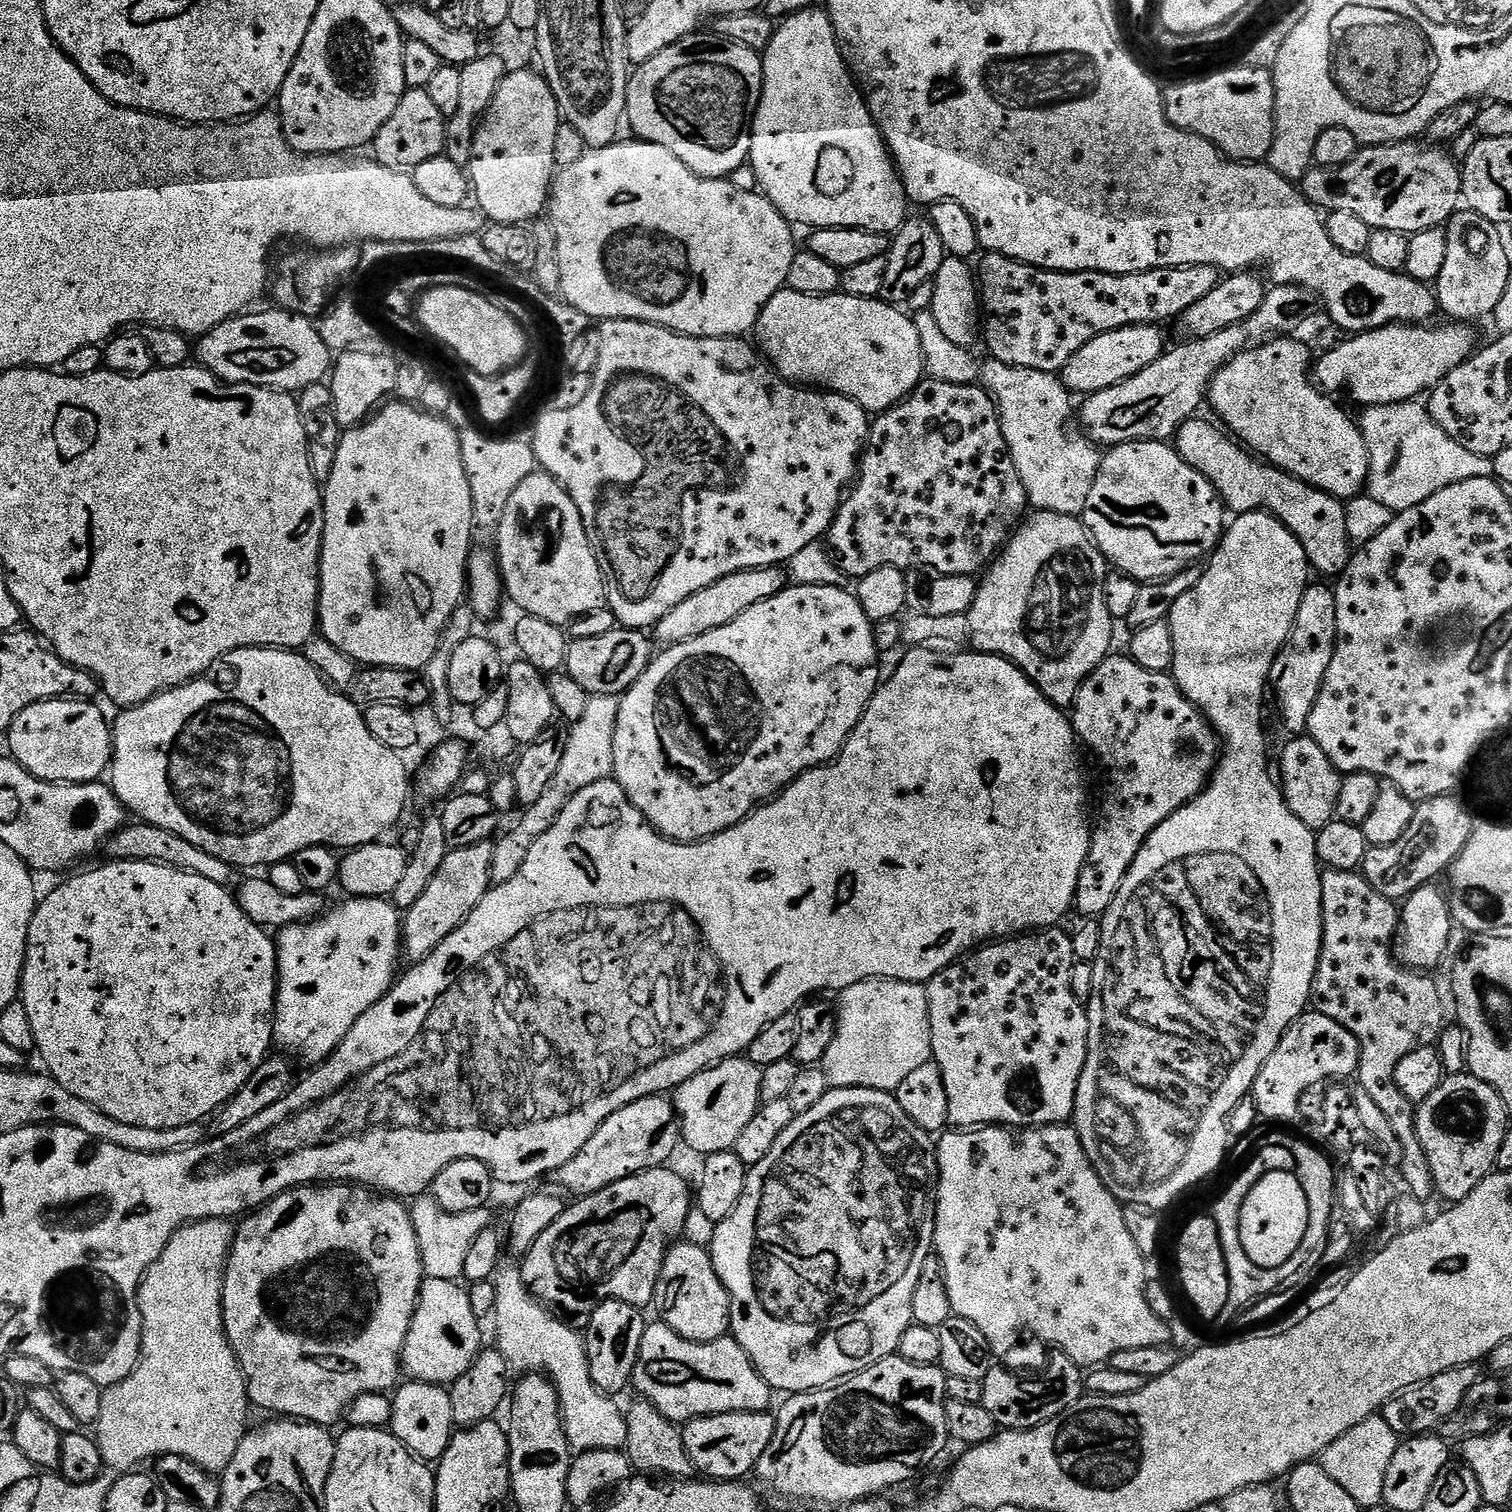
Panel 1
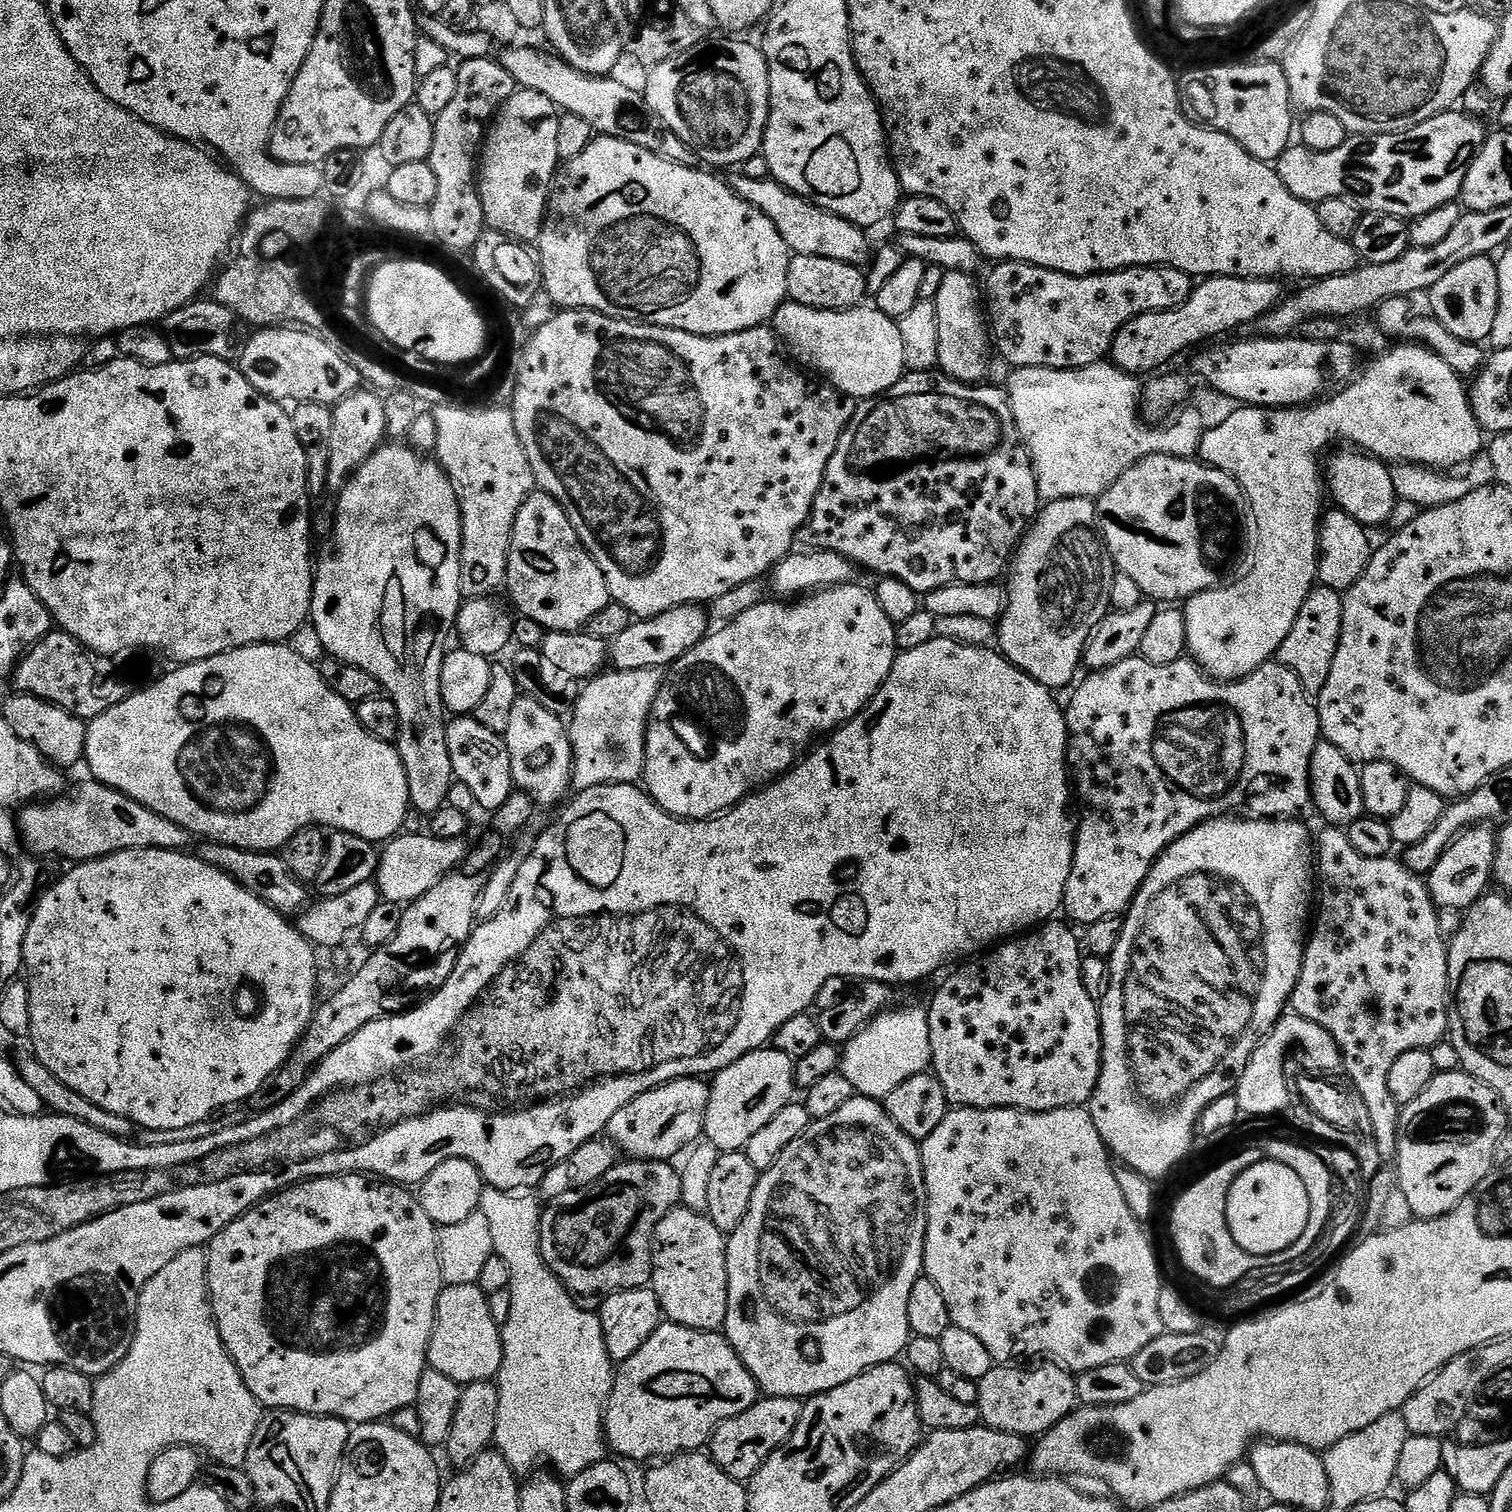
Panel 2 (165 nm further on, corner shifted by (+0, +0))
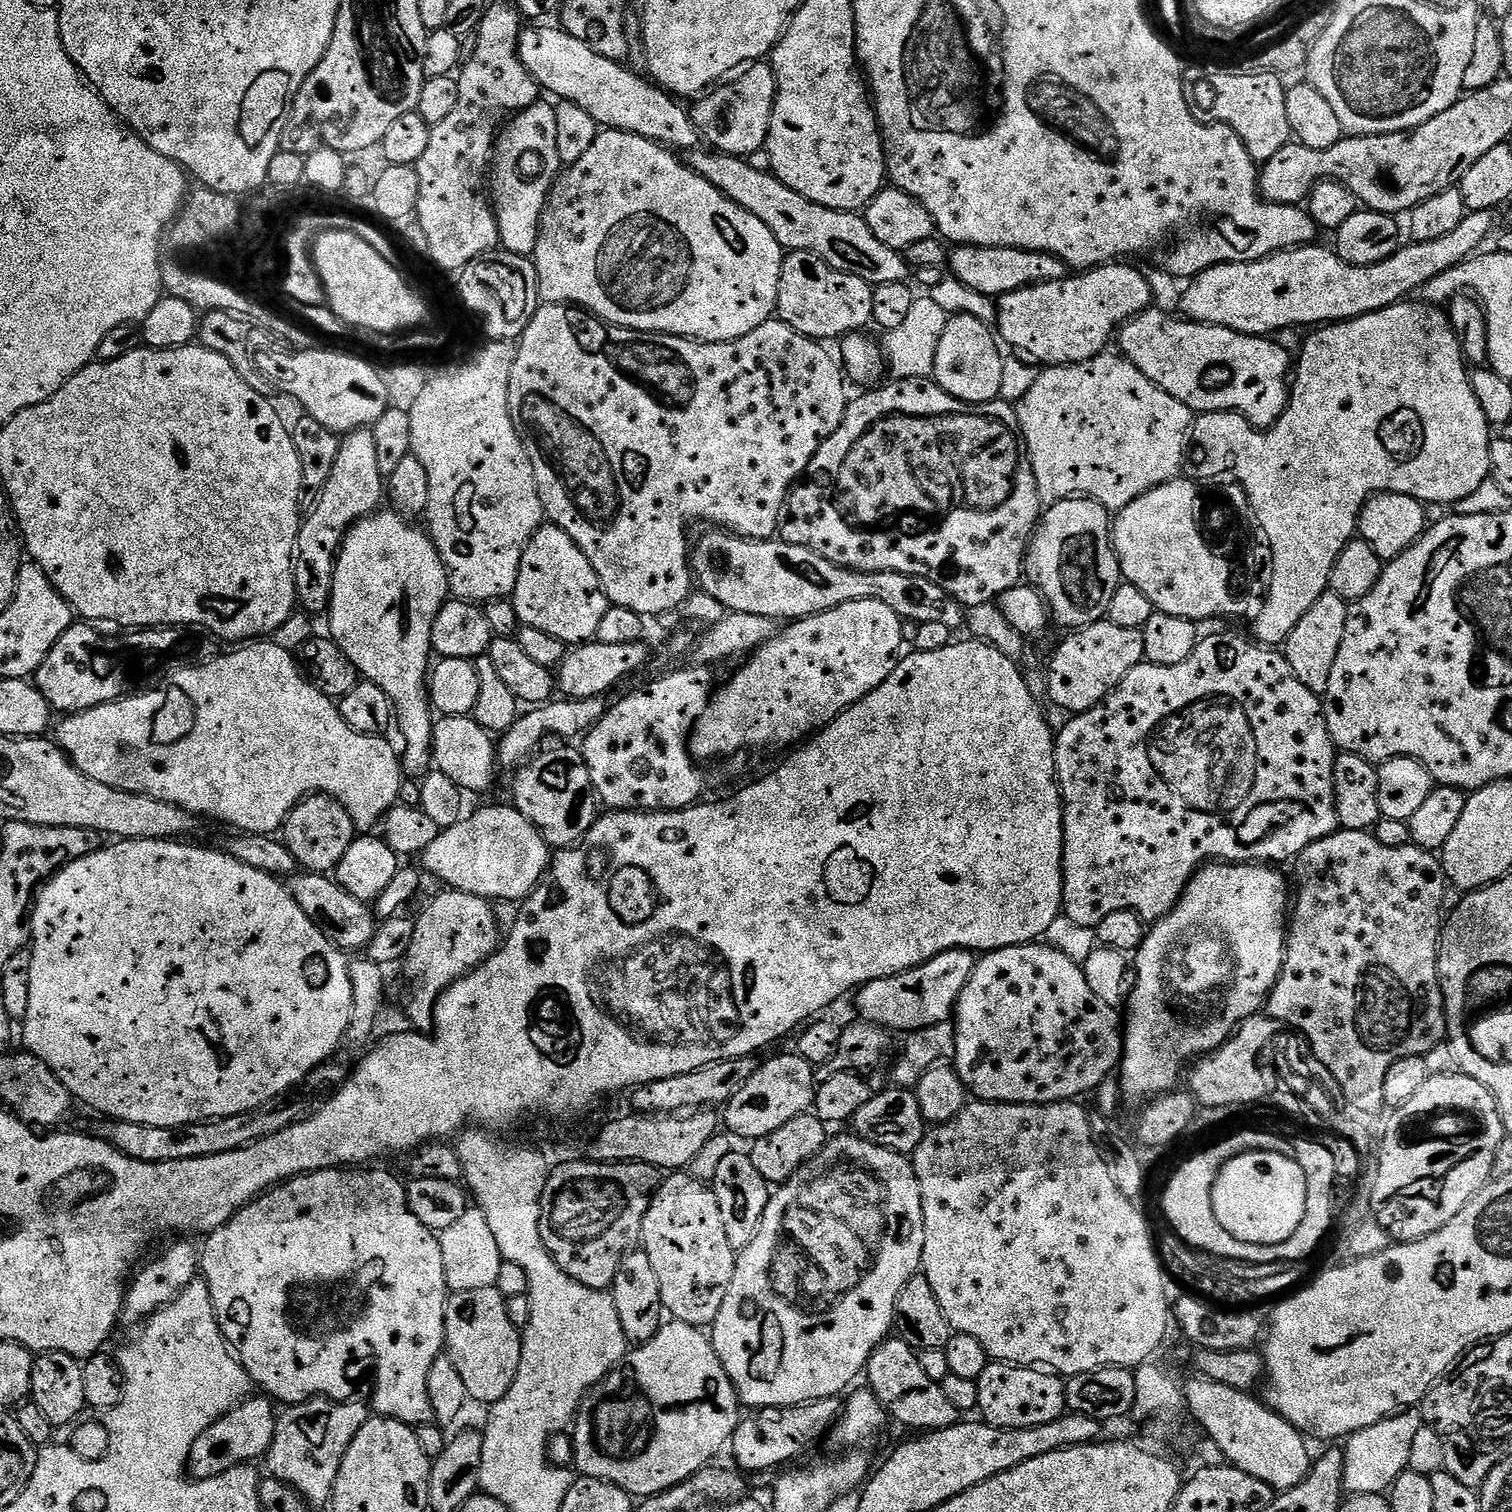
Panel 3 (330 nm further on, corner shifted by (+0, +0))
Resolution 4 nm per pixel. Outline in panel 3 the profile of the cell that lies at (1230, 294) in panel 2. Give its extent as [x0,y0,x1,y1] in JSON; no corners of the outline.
[1179,212,1493,337]

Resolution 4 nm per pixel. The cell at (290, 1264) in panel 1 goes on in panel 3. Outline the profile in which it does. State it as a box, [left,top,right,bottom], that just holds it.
[198,1166,450,1426]

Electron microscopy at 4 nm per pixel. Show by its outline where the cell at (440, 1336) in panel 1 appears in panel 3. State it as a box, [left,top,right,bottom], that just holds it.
[444,1286,522,1406]

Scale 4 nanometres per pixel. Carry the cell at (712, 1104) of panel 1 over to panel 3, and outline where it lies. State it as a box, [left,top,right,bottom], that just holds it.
[722,1054,818,1142]

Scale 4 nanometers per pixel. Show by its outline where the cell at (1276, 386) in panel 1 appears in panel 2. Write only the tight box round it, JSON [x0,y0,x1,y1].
[1326,450,1398,530]

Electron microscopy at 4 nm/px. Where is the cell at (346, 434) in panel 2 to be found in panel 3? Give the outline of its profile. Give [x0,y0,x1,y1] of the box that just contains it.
[294,428,386,614]

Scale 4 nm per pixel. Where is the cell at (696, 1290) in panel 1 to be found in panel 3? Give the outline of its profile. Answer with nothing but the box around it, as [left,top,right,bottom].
[640,1170,737,1330]

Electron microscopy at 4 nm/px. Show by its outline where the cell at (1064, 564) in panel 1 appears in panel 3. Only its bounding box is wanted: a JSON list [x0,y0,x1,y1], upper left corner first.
[1026,498,1122,630]

